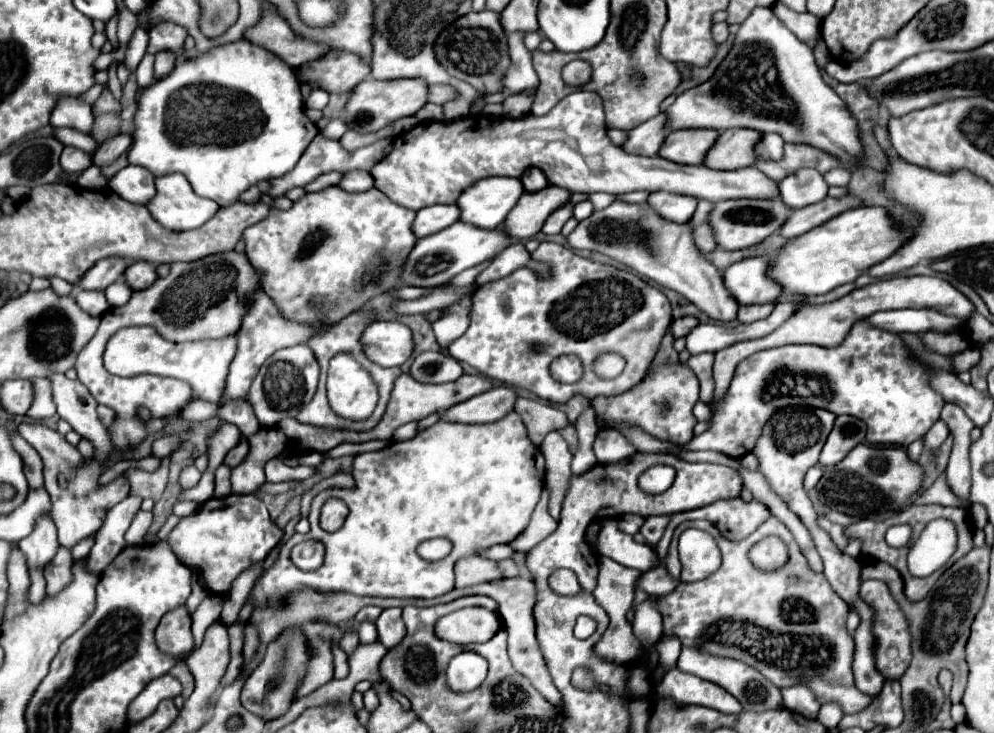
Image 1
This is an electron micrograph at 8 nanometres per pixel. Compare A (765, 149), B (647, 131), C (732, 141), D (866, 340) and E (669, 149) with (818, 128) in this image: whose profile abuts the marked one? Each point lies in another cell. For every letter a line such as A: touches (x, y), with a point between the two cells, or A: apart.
A: touches (776, 132)
B: touches (667, 121)
C: touches (744, 128)
D: apart
E: touches (696, 127)

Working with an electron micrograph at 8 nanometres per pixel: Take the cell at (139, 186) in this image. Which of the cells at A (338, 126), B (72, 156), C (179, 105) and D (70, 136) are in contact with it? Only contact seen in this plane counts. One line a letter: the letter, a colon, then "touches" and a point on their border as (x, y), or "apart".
A: apart
B: apart
C: touches (143, 167)
D: apart

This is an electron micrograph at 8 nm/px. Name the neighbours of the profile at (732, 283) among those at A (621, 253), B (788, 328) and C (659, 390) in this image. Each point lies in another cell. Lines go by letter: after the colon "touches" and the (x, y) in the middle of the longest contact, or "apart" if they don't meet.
A: touches (727, 289)
B: apart
C: apart

